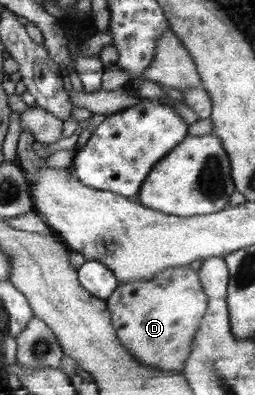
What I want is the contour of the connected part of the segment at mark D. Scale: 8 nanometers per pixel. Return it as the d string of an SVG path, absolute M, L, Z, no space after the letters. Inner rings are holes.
M188 265L169 268L155 279L119 283L117 291L106 304L119 340L126 345L135 360L147 368L182 373L190 358L202 316L210 306L210 296L203 290L200 279L198 272Z

